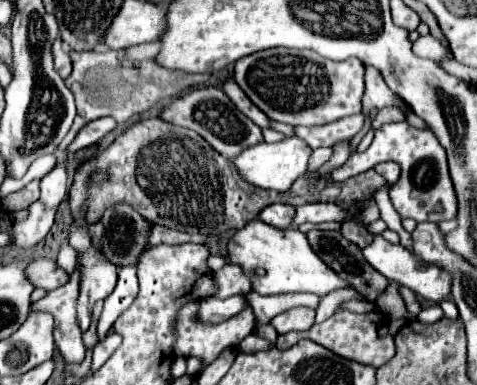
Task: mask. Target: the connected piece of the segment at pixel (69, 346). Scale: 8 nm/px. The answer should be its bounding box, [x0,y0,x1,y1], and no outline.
[31,260,85,362]

